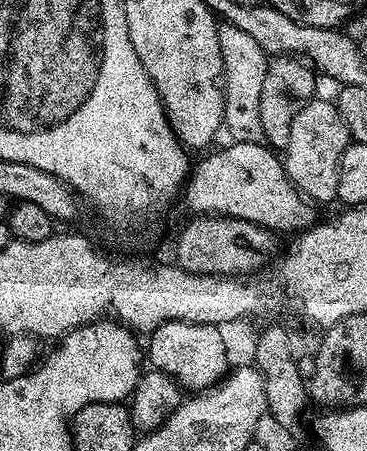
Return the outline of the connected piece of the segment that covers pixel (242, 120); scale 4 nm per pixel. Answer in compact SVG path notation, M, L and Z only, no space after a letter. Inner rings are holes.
M225 21L219 24L218 38L225 95L225 132L230 133L229 138L233 141L259 141L263 138L263 124L260 123L260 92L263 91L263 77L270 62L268 54L249 33Z

